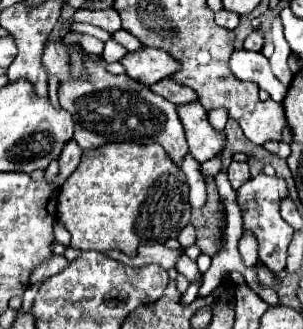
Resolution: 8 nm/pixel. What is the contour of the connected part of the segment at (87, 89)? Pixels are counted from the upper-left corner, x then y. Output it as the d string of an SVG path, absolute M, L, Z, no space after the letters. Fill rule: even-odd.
M61 41L47 45L43 53L43 67L49 75L55 75L59 83L63 83L59 85L59 103L73 115L73 139L81 149L97 149L115 141L157 141L173 163L183 163L187 155L187 141L175 105L155 95L147 85L135 83L127 75L107 73L103 63L87 67L87 75L83 79L71 79L67 67L67 45Z

